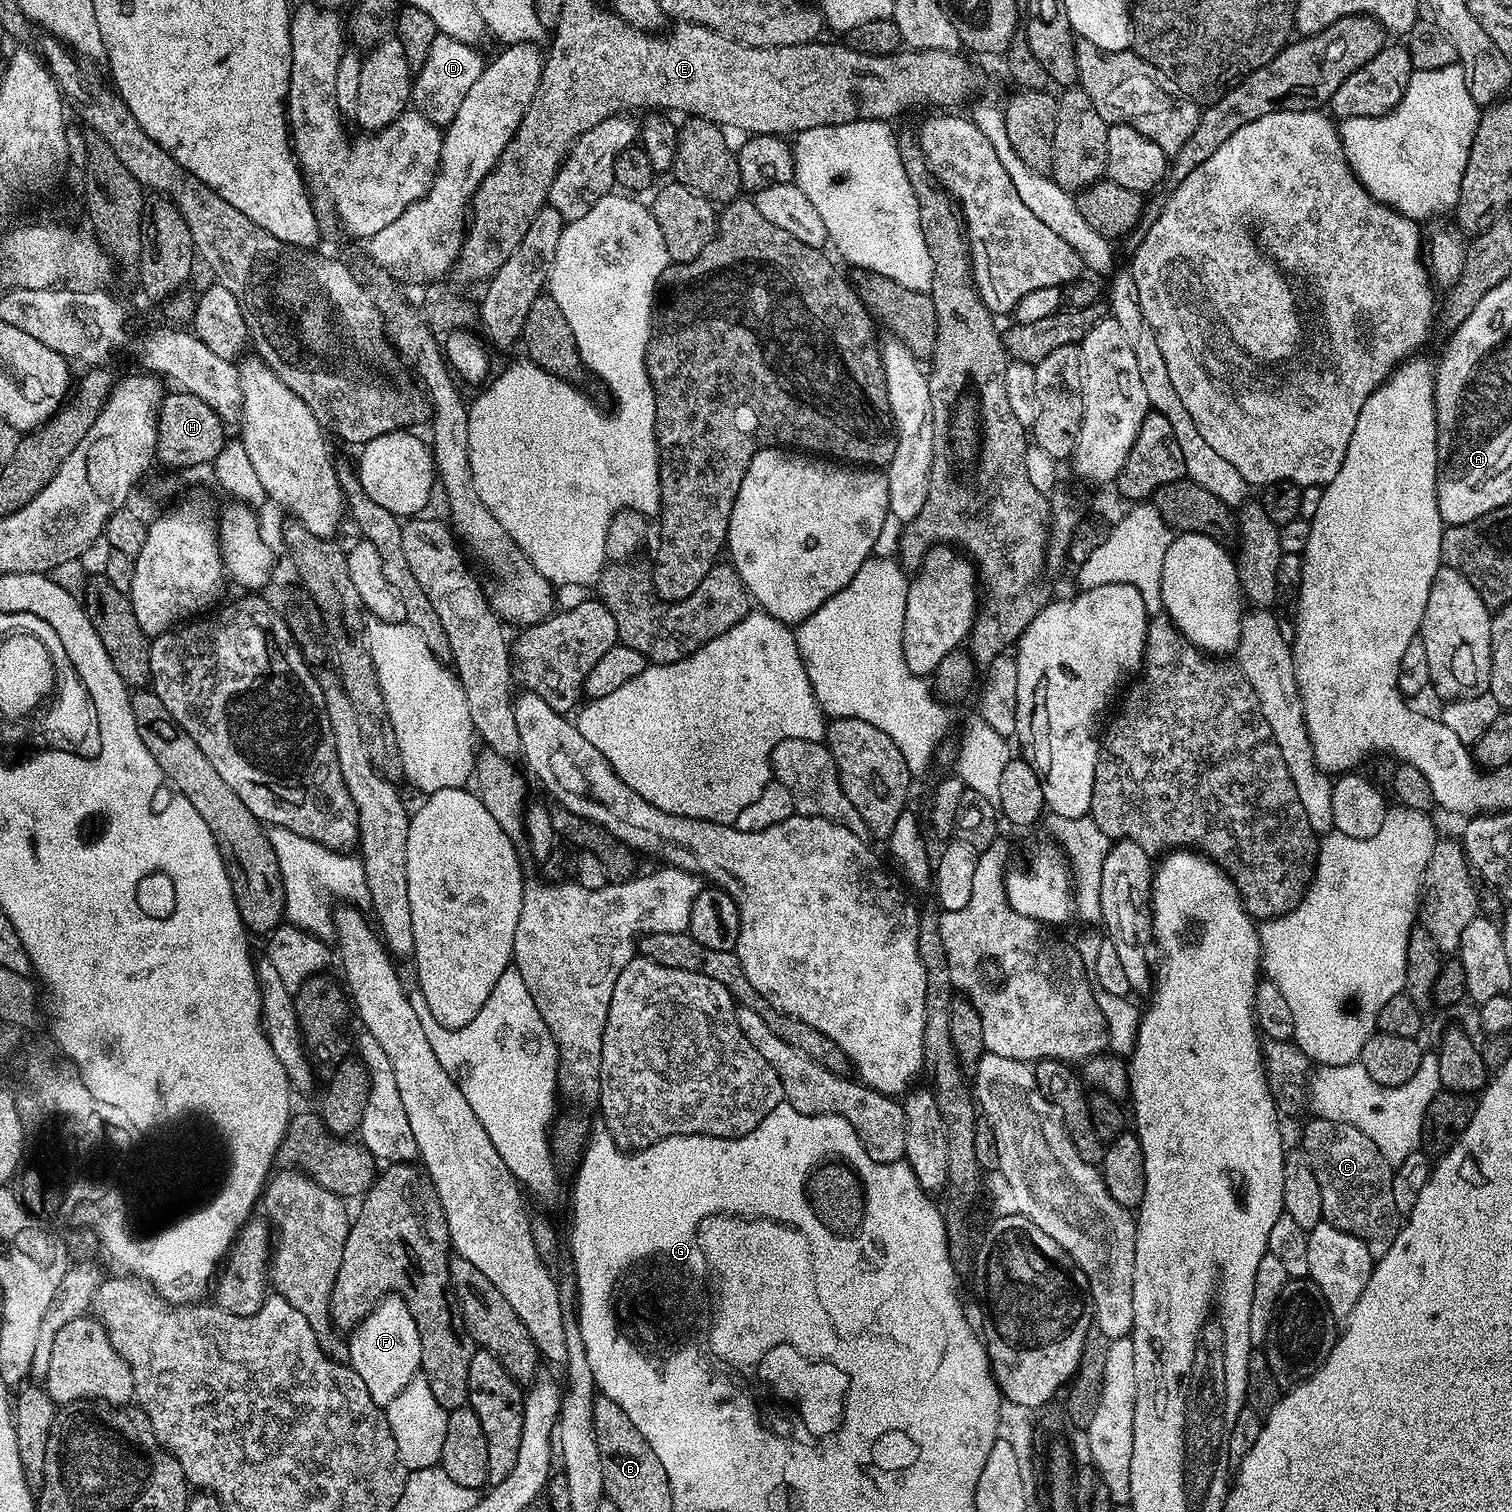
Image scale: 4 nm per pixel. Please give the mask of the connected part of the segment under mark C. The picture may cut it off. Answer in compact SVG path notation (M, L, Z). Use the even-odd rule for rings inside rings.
M1319 1118L1310 1120L1304 1128L1302 1147L1310 1158L1314 1178L1318 1178L1318 1190L1322 1190L1324 1220L1338 1226L1338 1230L1352 1232L1358 1239L1367 1242L1369 1245L1377 1246L1376 1244L1380 1243L1380 1245L1383 1245L1394 1232L1391 1216L1395 1217L1397 1215L1393 1191L1391 1190L1393 1165L1388 1164L1382 1150L1357 1126L1342 1121L1328 1121Z

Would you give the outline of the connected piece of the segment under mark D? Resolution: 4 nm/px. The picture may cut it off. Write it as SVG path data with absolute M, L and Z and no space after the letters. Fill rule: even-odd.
M437 34L422 70L415 73L412 81L410 100L415 111L421 112L432 124L447 126L458 114L458 106L462 106L462 98L466 98L470 86L474 86L482 74L486 60L480 57L480 50L466 42Z

